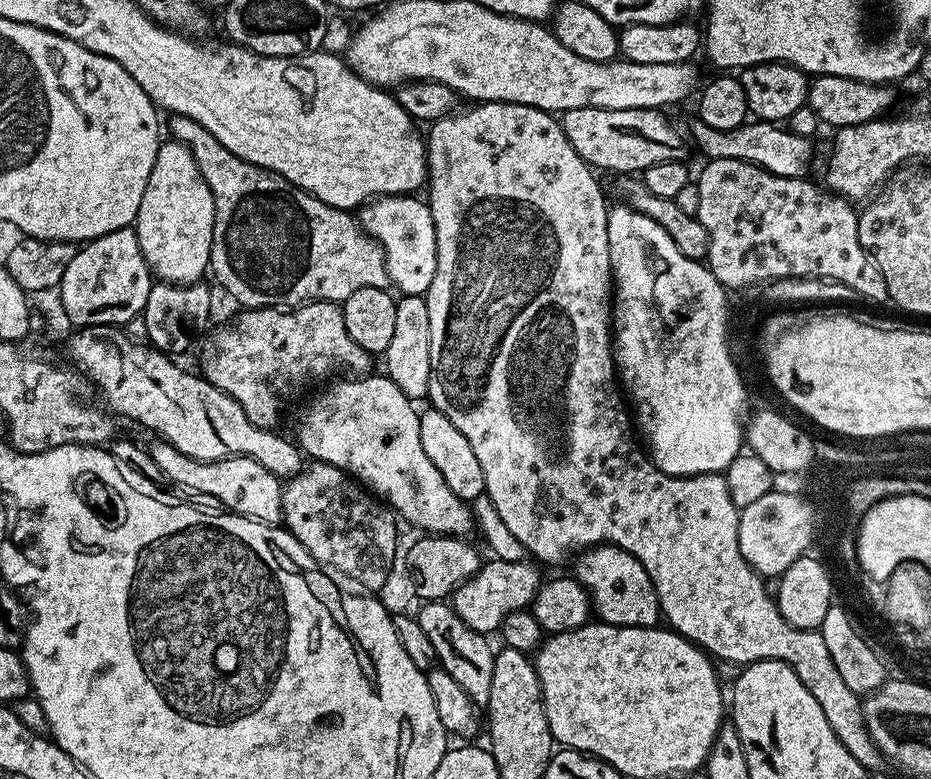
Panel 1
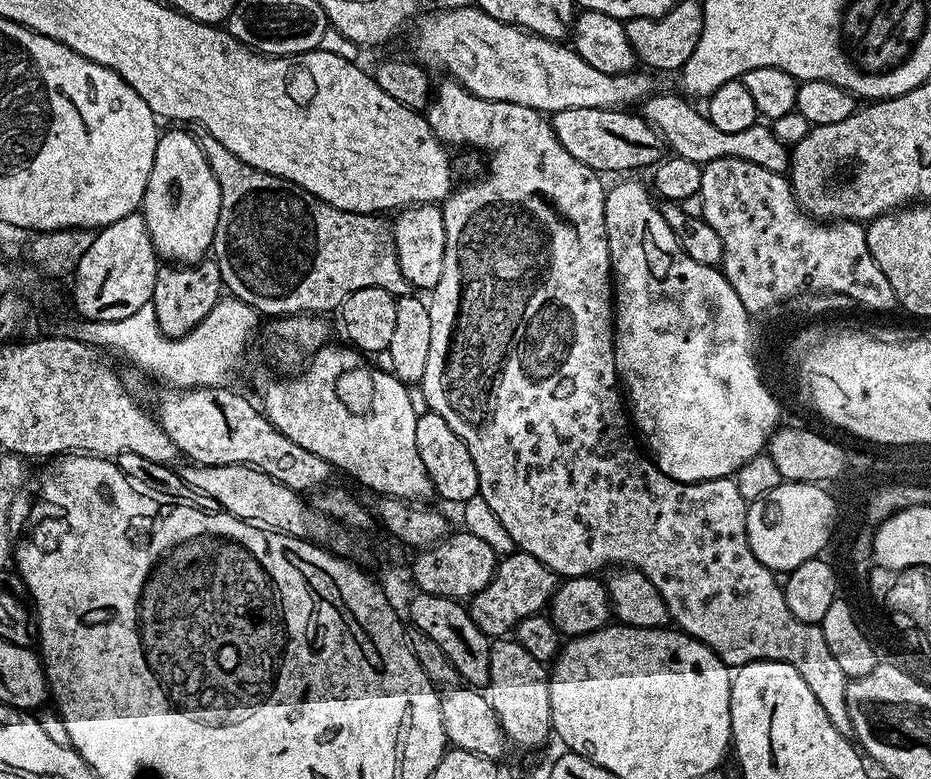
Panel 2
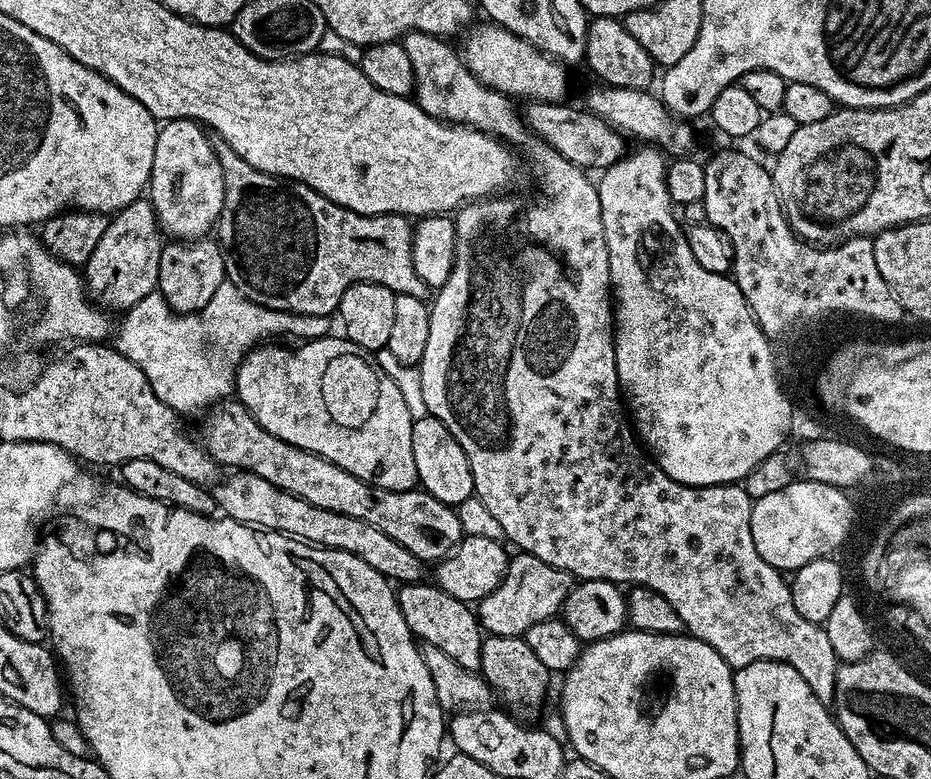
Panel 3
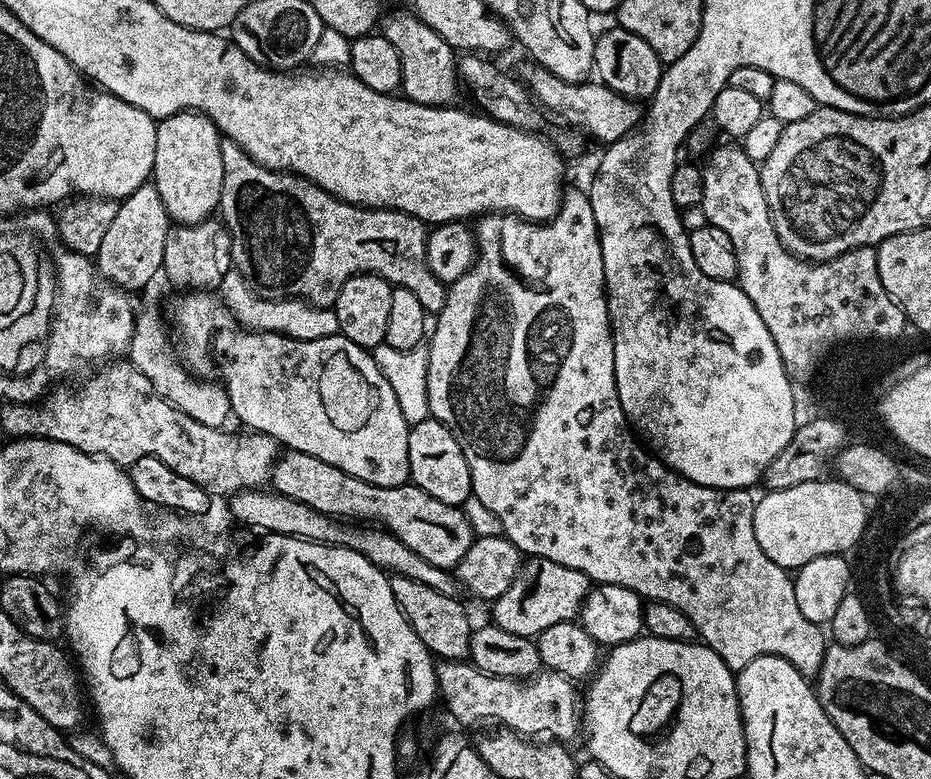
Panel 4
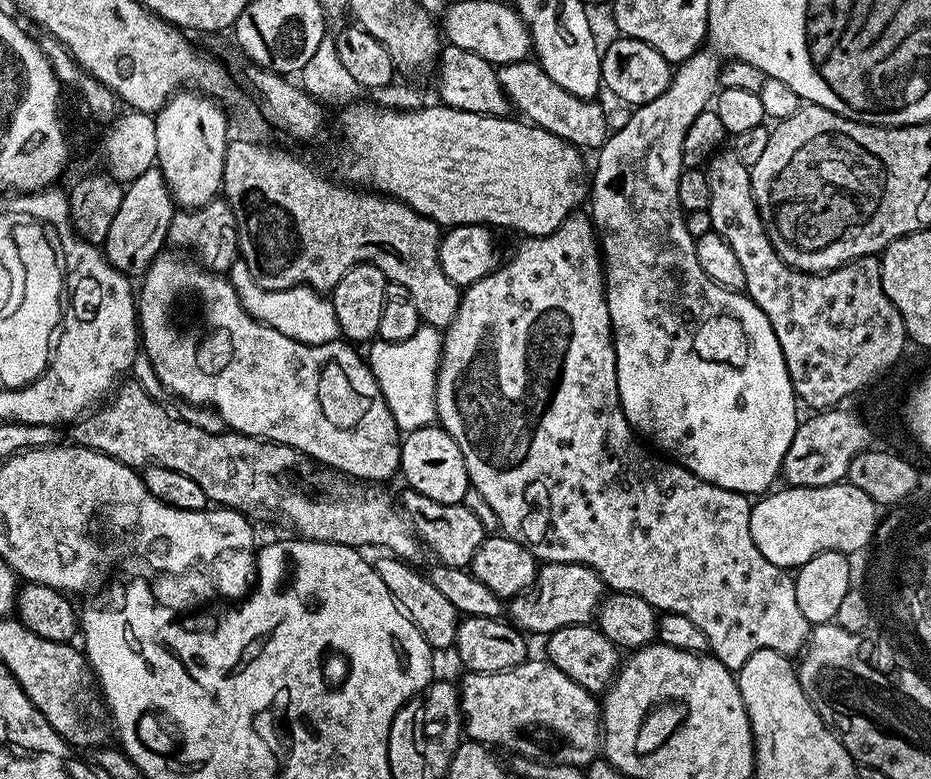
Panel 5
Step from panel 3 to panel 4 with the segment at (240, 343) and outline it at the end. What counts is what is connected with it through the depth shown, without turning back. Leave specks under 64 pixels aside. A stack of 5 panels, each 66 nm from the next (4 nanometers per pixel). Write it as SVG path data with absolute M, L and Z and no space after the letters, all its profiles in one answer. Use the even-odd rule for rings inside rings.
M235 270L224 275L218 295L232 311L232 317L240 323L241 328L249 332L277 332L295 340L317 340L335 336L340 331L338 318L332 308L313 308L302 300L267 300L256 293L246 278L242 278L242 274ZM139 309L134 326L134 338L127 355L134 367L142 370L142 374L146 374L150 382L154 382L154 390L158 390L158 394L170 401L179 412L190 414L190 418L194 418L194 422L202 422L202 426L224 428L227 425L227 420L232 416L228 393L219 383L199 379L186 371L183 363L174 355L165 317L164 320L160 317L158 309Z

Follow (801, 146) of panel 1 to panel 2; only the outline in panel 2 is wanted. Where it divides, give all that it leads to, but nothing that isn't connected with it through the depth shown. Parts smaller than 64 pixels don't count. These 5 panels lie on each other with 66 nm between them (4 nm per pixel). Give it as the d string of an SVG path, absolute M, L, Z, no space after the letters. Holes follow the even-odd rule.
M657 91L639 105L638 112L675 155L690 158L690 162L698 162L701 166L714 162L718 158L739 158L746 162L754 162L771 172L784 174L789 171L789 149L772 133L767 123L757 122L746 130L737 132L718 130L718 126L714 126L714 122L710 122L701 109L699 112L692 105L695 103L673 92Z

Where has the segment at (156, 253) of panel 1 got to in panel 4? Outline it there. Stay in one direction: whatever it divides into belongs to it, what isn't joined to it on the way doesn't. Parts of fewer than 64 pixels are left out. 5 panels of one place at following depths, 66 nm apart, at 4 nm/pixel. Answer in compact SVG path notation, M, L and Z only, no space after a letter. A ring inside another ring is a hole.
M179 112L157 123L150 180L156 185L162 206L166 206L169 221L197 224L219 209L224 177L221 139L215 122L203 112Z

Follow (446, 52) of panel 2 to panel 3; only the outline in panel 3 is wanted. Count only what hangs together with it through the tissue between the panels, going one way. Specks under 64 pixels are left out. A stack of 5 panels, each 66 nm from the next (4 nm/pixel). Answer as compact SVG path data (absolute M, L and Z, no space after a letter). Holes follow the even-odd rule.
M491 22L477 23L467 29L464 48L459 49L461 60L487 88L524 102L545 100L551 104L563 101L568 92L569 69L560 61L538 50L528 40L515 36L510 30Z

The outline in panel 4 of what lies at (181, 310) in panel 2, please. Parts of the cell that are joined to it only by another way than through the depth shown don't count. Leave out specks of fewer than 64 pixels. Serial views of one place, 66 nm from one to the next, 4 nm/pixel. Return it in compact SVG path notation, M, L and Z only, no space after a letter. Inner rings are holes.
M209 218L197 224L176 224L166 234L166 250L162 250L163 279L168 279L176 290L206 292L219 289L224 275L233 271L232 235L224 221Z

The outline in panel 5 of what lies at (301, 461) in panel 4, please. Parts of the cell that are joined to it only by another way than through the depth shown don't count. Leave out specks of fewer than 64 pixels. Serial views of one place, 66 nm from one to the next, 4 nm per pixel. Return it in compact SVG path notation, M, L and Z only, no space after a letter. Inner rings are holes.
M404 490L404 493L398 496L398 503L412 527L416 529L416 536L420 539L421 545L427 551L429 548L439 563L455 568L468 568L471 565L474 554L486 535L474 510L470 510L462 502L434 502L434 498L426 498L426 494L418 494L411 490Z

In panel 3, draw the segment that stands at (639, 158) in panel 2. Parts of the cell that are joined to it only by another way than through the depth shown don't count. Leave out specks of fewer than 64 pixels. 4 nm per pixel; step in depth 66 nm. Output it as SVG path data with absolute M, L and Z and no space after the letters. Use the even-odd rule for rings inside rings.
M534 100L525 103L522 115L528 131L537 140L544 140L562 158L574 162L574 166L585 170L603 170L609 168L626 155L625 137L612 128L605 120L598 118L593 112L571 108L568 102L551 104L545 100Z

